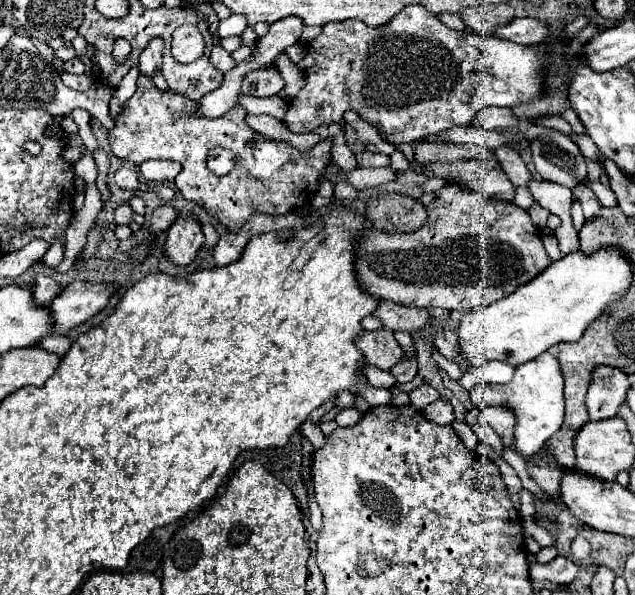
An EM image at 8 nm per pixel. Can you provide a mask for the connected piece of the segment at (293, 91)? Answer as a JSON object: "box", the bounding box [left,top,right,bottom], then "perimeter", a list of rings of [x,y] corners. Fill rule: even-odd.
{"box":[275,53,305,101],"perimeter":[[[285,53],[277,57],[275,65],[279,65],[281,75],[283,75],[283,79],[285,79],[285,89],[279,93],[279,97],[285,99],[285,101],[295,99],[295,95],[297,95],[297,93],[303,89],[303,85],[305,85],[305,75],[303,75],[303,71],[297,69],[297,65],[291,63],[291,61],[285,57]]]}

